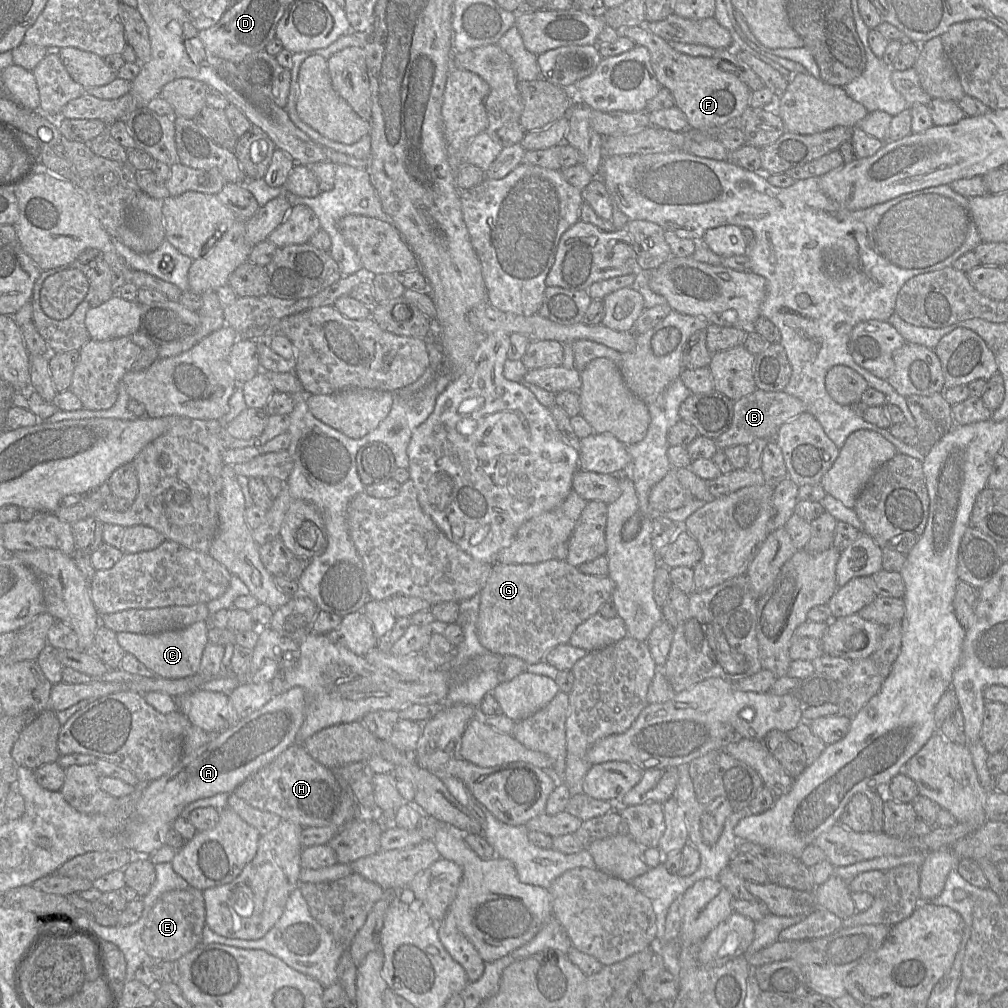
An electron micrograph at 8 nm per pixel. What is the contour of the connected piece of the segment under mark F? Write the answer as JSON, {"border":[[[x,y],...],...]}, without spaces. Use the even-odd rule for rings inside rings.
{"border":[[[644,25],[618,30],[636,45],[644,46],[650,54],[650,63],[661,87],[668,89],[677,106],[685,115],[688,128],[696,131],[716,131],[730,119],[739,117],[748,107],[750,88],[735,73],[718,67],[712,57],[690,56],[673,49],[665,39],[650,32]]]}

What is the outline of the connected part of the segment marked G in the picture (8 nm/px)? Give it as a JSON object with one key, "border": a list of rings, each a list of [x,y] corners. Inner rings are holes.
{"border":[[[552,558],[535,564],[495,562],[491,566],[480,592],[476,623],[479,642],[492,653],[516,656],[527,664],[544,661],[551,649],[568,643],[575,629],[597,614],[613,594],[609,576],[584,574],[566,560]]]}

